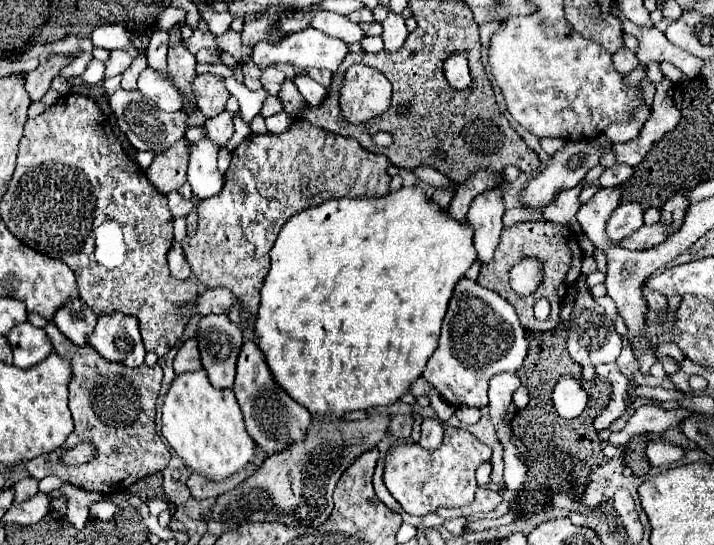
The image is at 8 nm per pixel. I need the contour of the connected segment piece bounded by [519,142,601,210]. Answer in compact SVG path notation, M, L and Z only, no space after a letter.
M567 142L563 150L559 150L557 154L553 154L551 163L547 166L535 179L529 181L527 186L523 188L521 196L519 196L519 202L525 210L539 210L539 208L545 208L547 204L551 204L557 194L561 194L563 190L569 190L573 186L577 186L587 170L595 164L599 164L599 158L601 158L601 152L591 144L591 142Z

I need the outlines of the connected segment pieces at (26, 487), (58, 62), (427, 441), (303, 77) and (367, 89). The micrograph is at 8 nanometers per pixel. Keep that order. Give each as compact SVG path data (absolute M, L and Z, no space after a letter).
M23 478L23 480L19 480L15 484L15 504L19 500L27 500L27 498L35 496L37 494L37 484L39 482L35 478Z
M53 54L53 56L47 58L45 64L39 64L33 72L27 74L27 82L25 82L25 84L27 84L27 92L29 92L29 96L31 96L33 102L37 102L37 100L43 98L43 94L45 94L45 92L49 90L49 86L51 86L51 80L53 80L55 76L59 76L59 72L61 72L67 64L71 64L73 58L75 58L75 56L57 56L57 54Z
M423 418L419 444L427 450L435 450L443 441L443 424L439 418Z
M299 72L295 78L293 78L293 84L297 86L297 90L301 92L301 96L307 100L307 104L311 104L311 106L317 106L317 104L321 104L323 100L325 100L325 96L327 96L327 90L321 86L321 84L317 84L311 76L307 76L305 72Z
M355 64L345 72L339 108L347 122L365 122L383 114L391 102L391 82L375 68Z

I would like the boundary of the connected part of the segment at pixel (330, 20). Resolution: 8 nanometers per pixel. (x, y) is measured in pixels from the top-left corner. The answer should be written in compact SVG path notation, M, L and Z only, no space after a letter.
M319 10L315 14L315 28L329 36L337 36L349 44L365 38L363 30L357 24L351 24L343 14L335 14L327 10Z

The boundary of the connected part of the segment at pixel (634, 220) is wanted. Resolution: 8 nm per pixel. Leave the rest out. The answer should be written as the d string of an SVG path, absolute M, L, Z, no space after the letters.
M627 202L627 204L619 204L615 208L611 218L607 220L605 232L607 232L611 242L619 242L641 226L643 226L643 208L641 208L641 204L639 202Z

